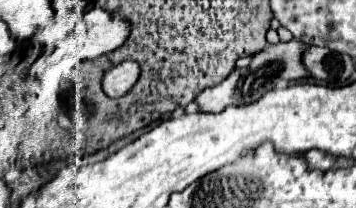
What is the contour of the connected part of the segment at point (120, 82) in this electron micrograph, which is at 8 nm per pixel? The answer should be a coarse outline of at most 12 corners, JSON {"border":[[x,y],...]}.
{"border":[[120,62],[104,76],[104,92],[120,98],[134,86],[137,62]]}

